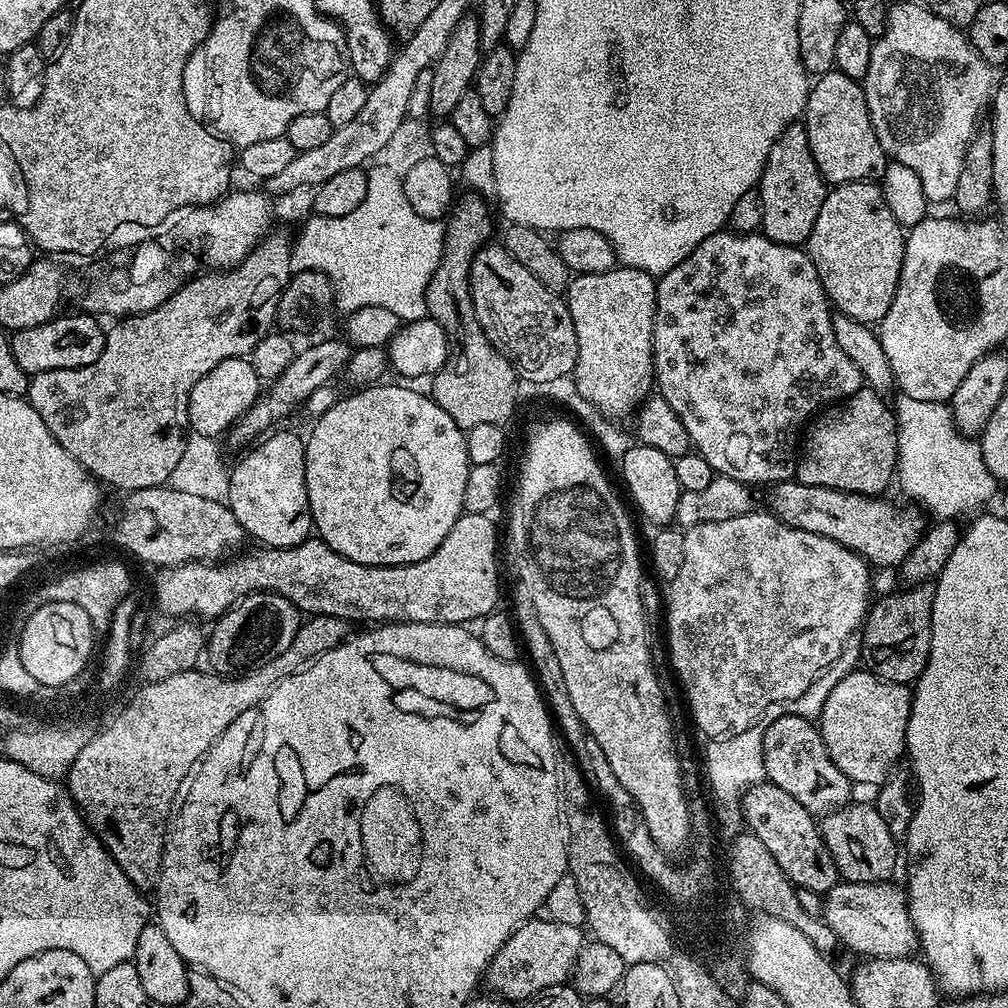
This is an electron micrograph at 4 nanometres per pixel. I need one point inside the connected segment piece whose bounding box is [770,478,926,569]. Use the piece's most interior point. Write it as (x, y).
(881, 532)

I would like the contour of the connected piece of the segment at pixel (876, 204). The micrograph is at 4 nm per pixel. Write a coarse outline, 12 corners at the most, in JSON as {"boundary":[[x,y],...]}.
{"boundary":[[879,183],[825,195],[806,251],[831,307],[879,325],[905,229]]}

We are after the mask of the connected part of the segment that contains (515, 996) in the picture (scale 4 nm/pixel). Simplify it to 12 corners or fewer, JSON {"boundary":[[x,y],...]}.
{"boundary":[[524,921],[482,980],[523,1002],[569,983],[582,928]]}

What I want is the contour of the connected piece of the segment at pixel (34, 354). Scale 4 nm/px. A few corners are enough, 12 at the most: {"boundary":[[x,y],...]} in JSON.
{"boundary":[[64,315],[11,333],[24,372],[98,362],[105,325]]}

